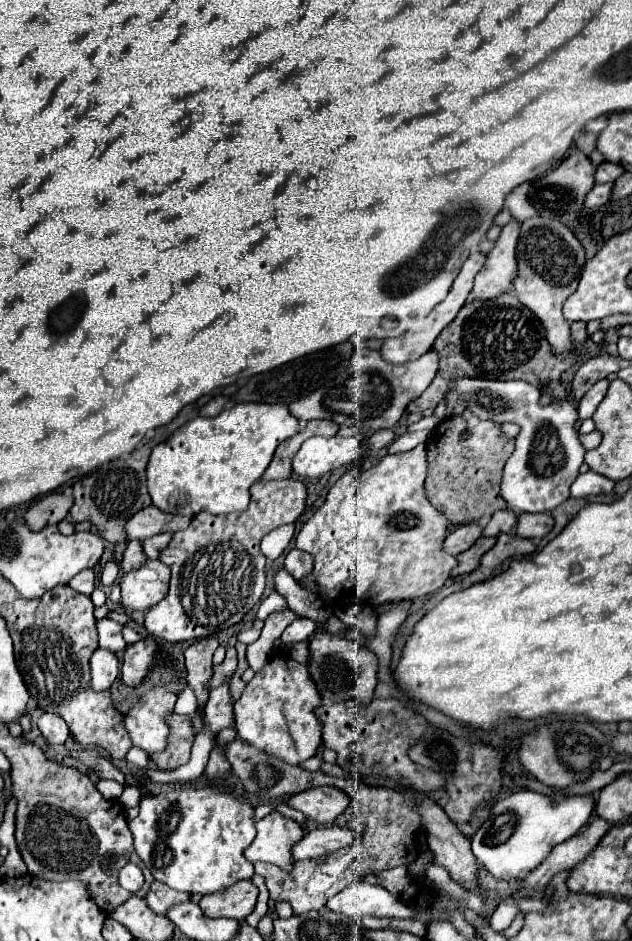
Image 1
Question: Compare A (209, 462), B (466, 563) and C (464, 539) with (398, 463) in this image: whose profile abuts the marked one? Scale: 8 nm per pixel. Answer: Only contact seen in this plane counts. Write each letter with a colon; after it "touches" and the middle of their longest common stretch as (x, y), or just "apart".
A: apart
B: touches (453, 567)
C: touches (444, 542)

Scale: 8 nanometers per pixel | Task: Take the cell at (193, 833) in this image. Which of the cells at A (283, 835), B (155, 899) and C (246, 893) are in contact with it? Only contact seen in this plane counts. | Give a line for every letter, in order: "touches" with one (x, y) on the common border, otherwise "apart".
A: touches (249, 845)
B: touches (172, 888)
C: touches (227, 887)

